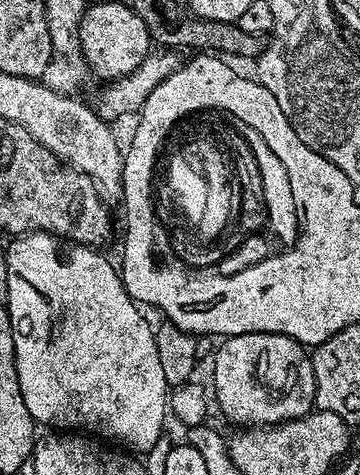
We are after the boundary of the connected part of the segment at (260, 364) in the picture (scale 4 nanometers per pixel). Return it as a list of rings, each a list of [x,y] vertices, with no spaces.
[[[245,333],[223,340],[217,346],[214,356],[216,361],[215,381],[212,386],[212,397],[218,400],[222,413],[238,427],[261,427],[278,425],[282,421],[295,421],[315,408],[314,368],[310,362],[311,354],[299,341],[275,333]]]

